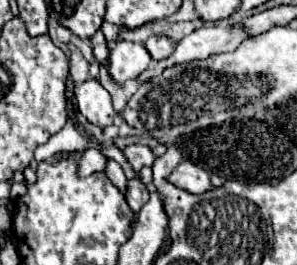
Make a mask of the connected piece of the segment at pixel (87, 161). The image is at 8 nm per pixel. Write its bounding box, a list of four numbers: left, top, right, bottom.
[77,150,107,176]

